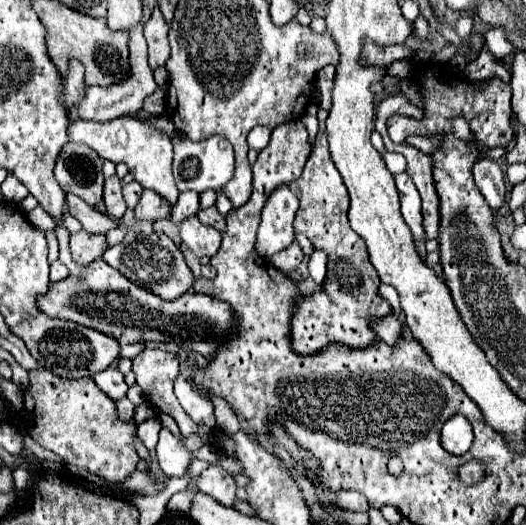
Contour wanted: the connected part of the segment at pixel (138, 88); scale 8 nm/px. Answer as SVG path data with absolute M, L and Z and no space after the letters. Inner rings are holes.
M138 27L136 31L128 31L130 37L130 73L122 83L114 83L108 87L88 87L86 97L82 99L82 103L78 103L78 107L70 109L70 119L86 119L86 121L110 121L114 117L122 117L122 115L134 115L142 109L142 103L148 95L152 95L156 91L156 81L152 77L152 69L148 65L148 47L146 47L146 39L142 33L142 27Z

